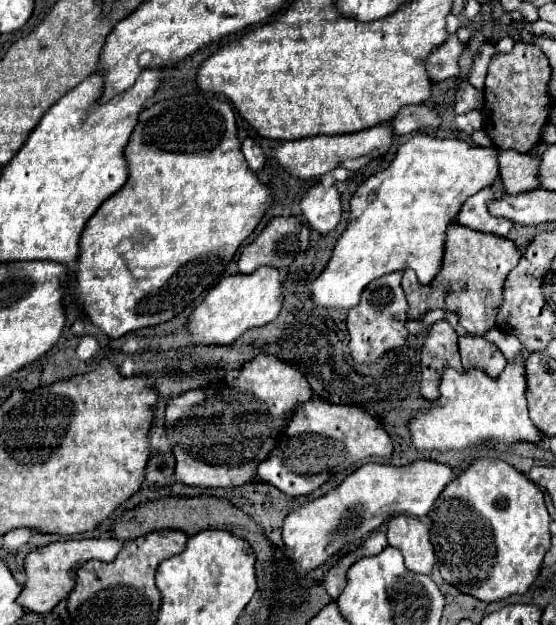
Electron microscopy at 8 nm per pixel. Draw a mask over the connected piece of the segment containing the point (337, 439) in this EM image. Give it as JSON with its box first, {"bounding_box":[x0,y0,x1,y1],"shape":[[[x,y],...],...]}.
{"bounding_box":[258,399,394,497],"shape":[[[312,399],[300,405],[286,427],[286,435],[278,443],[280,445],[270,453],[272,457],[258,465],[258,477],[294,497],[316,491],[328,481],[328,475],[332,477],[358,461],[368,457],[388,459],[394,451],[390,435],[370,413],[360,407],[334,405],[324,399]]]}

